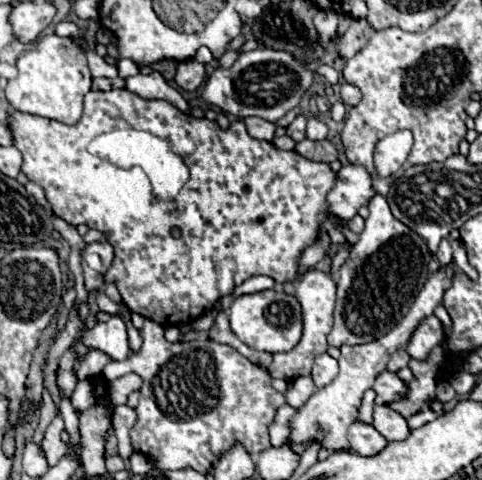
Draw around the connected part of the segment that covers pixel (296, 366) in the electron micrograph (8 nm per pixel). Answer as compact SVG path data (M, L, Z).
M319 270L305 272L305 276L297 282L295 298L301 304L303 334L301 334L299 344L293 350L273 354L273 362L267 366L267 372L271 378L295 380L297 376L309 376L315 356L323 354L327 350L327 334L331 332L331 326L333 326L333 308L335 308L335 282L333 282L331 274L325 274Z

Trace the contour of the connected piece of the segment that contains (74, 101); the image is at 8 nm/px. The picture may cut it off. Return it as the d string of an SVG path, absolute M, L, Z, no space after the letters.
M43 36L31 50L17 58L17 78L9 80L5 94L9 104L27 114L43 116L63 124L77 124L83 114L83 96L91 90L91 72L83 50L69 38Z

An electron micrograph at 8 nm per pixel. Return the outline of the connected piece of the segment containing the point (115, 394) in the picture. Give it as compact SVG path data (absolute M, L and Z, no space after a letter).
M125 374L125 376L117 378L115 382L109 382L109 396L111 396L113 404L125 404L127 396L141 388L141 382L143 380L137 374Z

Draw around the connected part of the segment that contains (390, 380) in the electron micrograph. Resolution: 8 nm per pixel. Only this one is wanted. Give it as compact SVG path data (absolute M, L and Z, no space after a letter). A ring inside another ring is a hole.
M381 372L373 384L373 390L377 392L377 404L383 402L393 402L393 400L403 400L405 398L405 382L393 374L393 372Z

